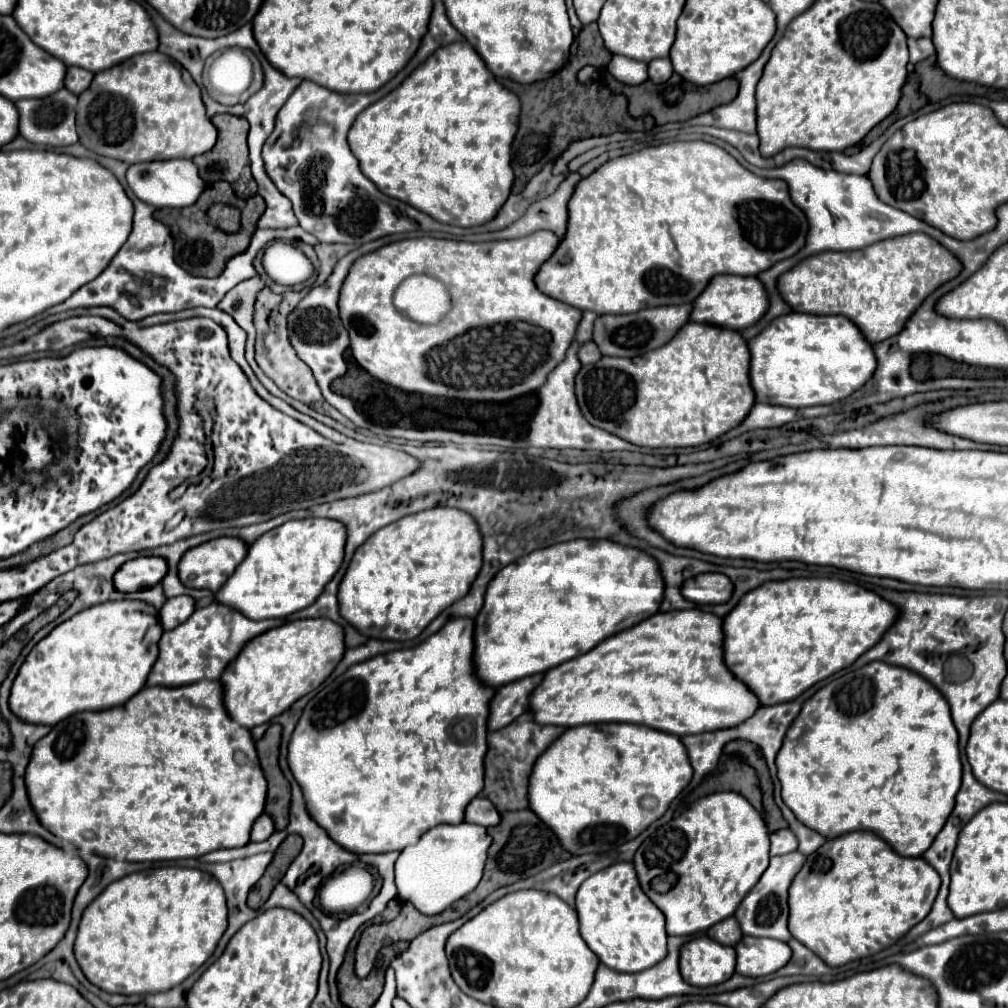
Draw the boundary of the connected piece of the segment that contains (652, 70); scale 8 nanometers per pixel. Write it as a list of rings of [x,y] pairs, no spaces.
[[[661,57],[661,59],[653,59],[649,63],[649,79],[653,83],[665,83],[673,73],[673,65],[671,65],[671,59],[667,57]]]

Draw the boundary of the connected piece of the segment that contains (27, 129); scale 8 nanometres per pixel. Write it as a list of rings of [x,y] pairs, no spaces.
[[[59,89],[57,93],[51,93],[43,99],[25,99],[17,101],[19,109],[19,135],[35,145],[49,145],[49,147],[63,147],[77,143],[77,131],[75,131],[75,103],[77,95],[69,93],[67,89]]]

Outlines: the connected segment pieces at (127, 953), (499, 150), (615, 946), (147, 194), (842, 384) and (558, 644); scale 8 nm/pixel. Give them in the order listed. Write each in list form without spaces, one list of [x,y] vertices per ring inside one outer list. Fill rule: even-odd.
[[[147,869],[113,881],[85,909],[75,957],[85,977],[107,993],[161,993],[195,973],[213,955],[225,929],[227,905],[217,879],[199,869]]]
[[[457,41],[451,45],[445,45],[441,49],[437,49],[435,53],[429,55],[427,61],[423,61],[395,91],[391,91],[389,95],[385,95],[383,99],[379,99],[377,103],[369,105],[353,123],[351,131],[349,131],[349,145],[353,155],[359,159],[361,171],[367,179],[371,179],[377,189],[393,199],[405,201],[409,205],[413,205],[415,209],[431,215],[433,219],[447,223],[447,225],[457,225],[457,227],[473,227],[473,225],[483,225],[489,219],[495,217],[495,213],[499,211],[499,207],[507,201],[509,193],[511,193],[511,185],[513,185],[513,169],[511,169],[511,141],[517,133],[517,119],[519,119],[519,109],[521,103],[517,99],[515,93],[511,93],[509,89],[505,89],[501,83],[497,83],[497,79],[493,77],[493,73],[489,73],[489,69],[485,67],[483,59],[479,57],[479,53],[473,49],[473,45],[469,45],[467,41]]]
[[[613,863],[583,881],[577,893],[577,913],[581,937],[609,969],[637,973],[653,967],[667,955],[665,915],[645,897],[633,863]]]
[[[167,159],[167,161],[145,161],[129,165],[127,183],[133,193],[147,205],[153,207],[187,207],[197,201],[205,183],[197,173],[197,165],[191,159]]]
[[[787,313],[771,321],[749,343],[749,379],[755,399],[769,405],[811,407],[849,397],[873,375],[877,363],[871,345],[843,315]]]
[[[575,539],[537,549],[521,561],[501,569],[485,591],[485,605],[475,617],[473,667],[485,687],[501,687],[533,673],[545,673],[585,651],[603,639],[637,625],[655,615],[663,599],[663,579],[653,557],[639,549],[623,547],[607,539]]]

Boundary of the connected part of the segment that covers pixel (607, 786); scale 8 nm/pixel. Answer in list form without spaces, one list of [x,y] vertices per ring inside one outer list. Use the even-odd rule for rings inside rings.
[[[599,723],[569,727],[545,753],[541,761],[533,765],[533,781],[529,781],[529,809],[557,835],[561,847],[571,855],[603,853],[621,847],[635,839],[653,821],[657,821],[669,807],[669,803],[691,781],[693,769],[685,747],[677,735],[655,731],[651,727],[631,723]],[[645,795],[657,797],[655,809],[643,809],[639,799]]]

